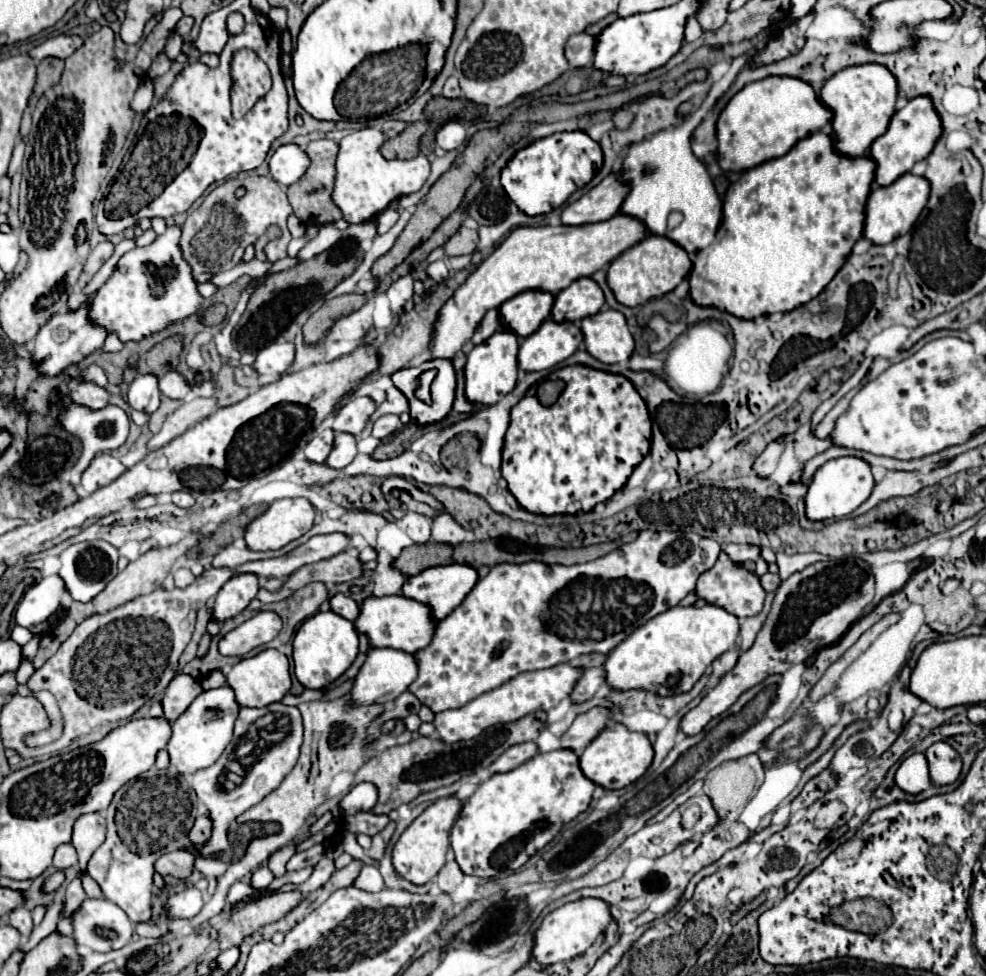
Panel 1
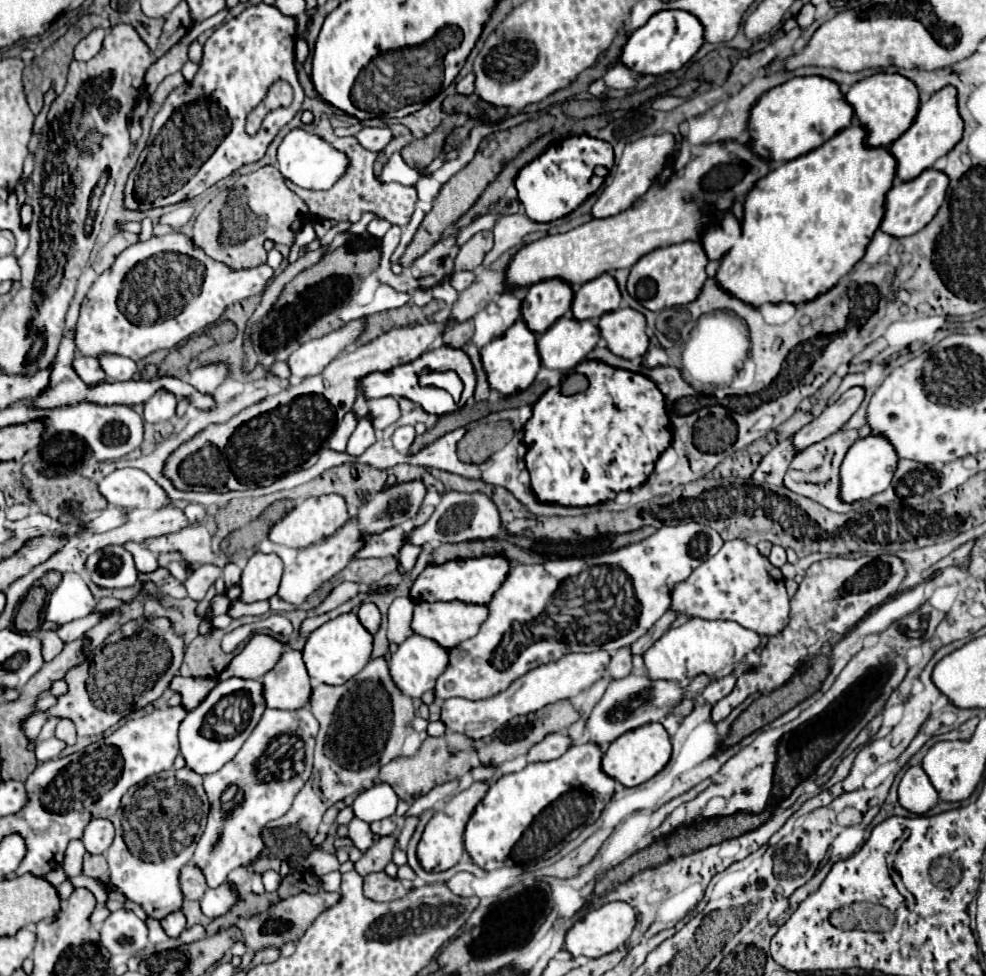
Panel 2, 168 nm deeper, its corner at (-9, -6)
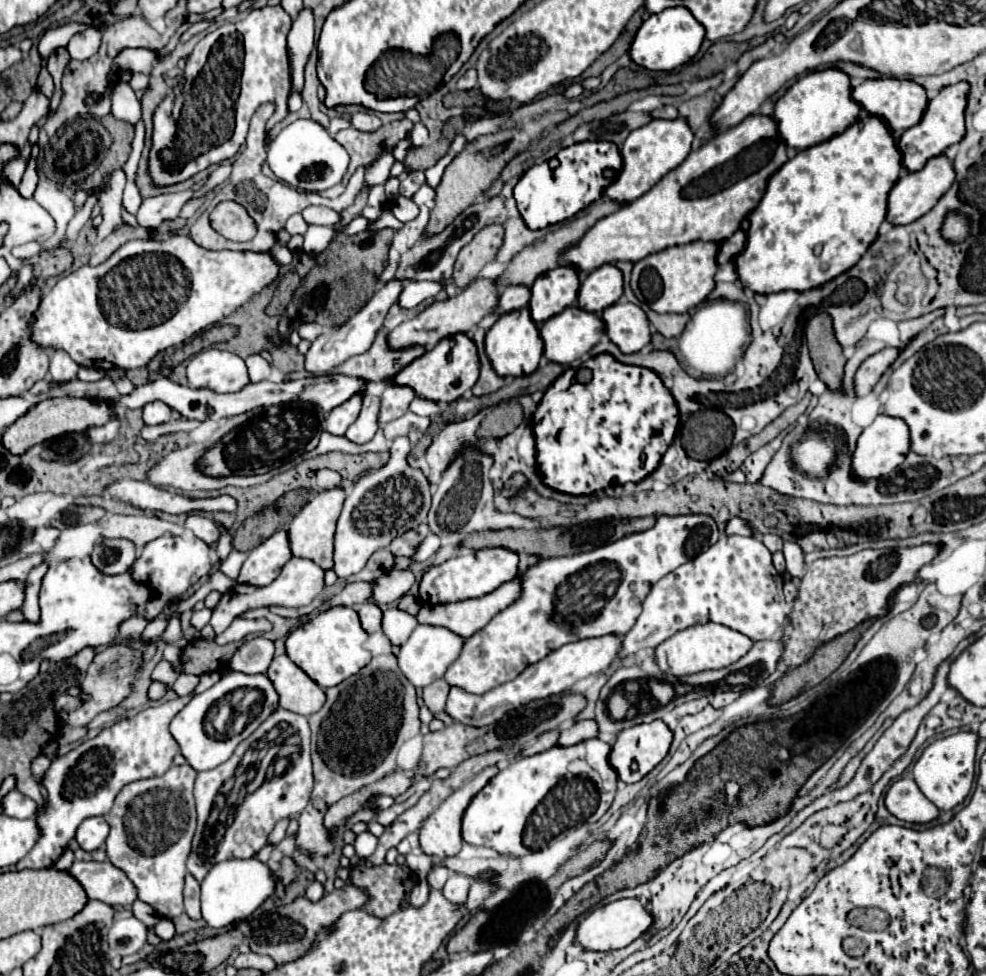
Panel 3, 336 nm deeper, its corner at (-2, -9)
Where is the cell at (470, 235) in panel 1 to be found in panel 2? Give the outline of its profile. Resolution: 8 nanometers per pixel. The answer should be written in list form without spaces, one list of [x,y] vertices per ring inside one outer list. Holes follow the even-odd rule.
[[[481,231],[473,235],[457,253],[455,257],[455,271],[473,271],[481,265],[485,253],[493,247],[491,231]]]

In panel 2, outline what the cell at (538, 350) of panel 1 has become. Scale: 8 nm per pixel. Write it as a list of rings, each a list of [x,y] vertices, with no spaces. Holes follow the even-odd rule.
[[[565,315],[537,337],[541,365],[547,369],[573,371],[597,345],[599,333],[591,321],[573,321]]]

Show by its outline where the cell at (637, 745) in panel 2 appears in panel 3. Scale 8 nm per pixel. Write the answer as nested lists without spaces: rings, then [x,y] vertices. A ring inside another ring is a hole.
[[[654,720],[654,722],[648,722],[648,724],[636,724],[636,726],[620,732],[620,736],[614,742],[612,752],[610,752],[610,764],[616,768],[618,778],[622,782],[626,782],[626,784],[638,782],[658,762],[662,762],[662,758],[668,754],[670,742],[672,742],[672,730],[662,720]]]

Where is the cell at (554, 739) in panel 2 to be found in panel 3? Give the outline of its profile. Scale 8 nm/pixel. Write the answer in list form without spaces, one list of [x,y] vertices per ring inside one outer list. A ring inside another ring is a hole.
[[[580,720],[580,722],[574,722],[572,726],[562,730],[558,744],[560,746],[572,746],[572,744],[578,744],[582,740],[596,738],[596,736],[598,736],[596,720]]]

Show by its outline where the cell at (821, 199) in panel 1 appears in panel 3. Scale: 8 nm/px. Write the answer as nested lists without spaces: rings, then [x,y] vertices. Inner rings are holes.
[[[870,114],[856,120],[846,132],[798,152],[768,180],[760,204],[748,216],[752,222],[748,242],[744,252],[736,256],[736,270],[742,286],[758,294],[782,290],[804,292],[852,268],[878,236],[878,228],[886,218],[888,192],[898,180],[900,168],[902,154],[894,142],[892,130],[882,118]]]

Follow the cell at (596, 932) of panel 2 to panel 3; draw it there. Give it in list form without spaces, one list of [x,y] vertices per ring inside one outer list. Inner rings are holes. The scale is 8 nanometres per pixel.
[[[624,898],[600,906],[590,916],[586,916],[578,926],[576,942],[582,944],[586,950],[616,950],[640,938],[650,926],[652,926],[652,914],[646,910],[646,906],[638,898]]]

